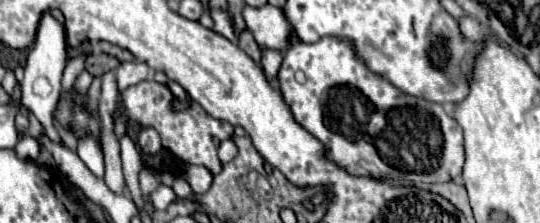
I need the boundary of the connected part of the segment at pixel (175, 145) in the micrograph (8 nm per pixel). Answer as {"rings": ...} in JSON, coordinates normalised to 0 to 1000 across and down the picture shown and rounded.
{"rings":[[[267,359],[252,386],[241,386],[230,413],[230,475],[233,475],[233,511],[222,520],[219,502],[211,502],[211,547],[215,547],[215,601],[226,610],[233,583],[233,547],[237,538],[252,538],[263,565],[285,565],[296,592],[300,619],[300,655],[307,673],[315,673],[319,691],[326,691],[330,709],[337,709],[348,735],[370,735],[378,753],[385,753],[385,771],[393,789],[407,780],[411,762],[411,726],[404,717],[400,691],[400,655],[393,637],[393,529],[370,484],[370,466],[356,457],[352,484],[333,493],[333,502],[319,502],[315,493],[315,457],[322,448],[319,413],[311,404],[311,386],[293,377],[285,359]]]}

